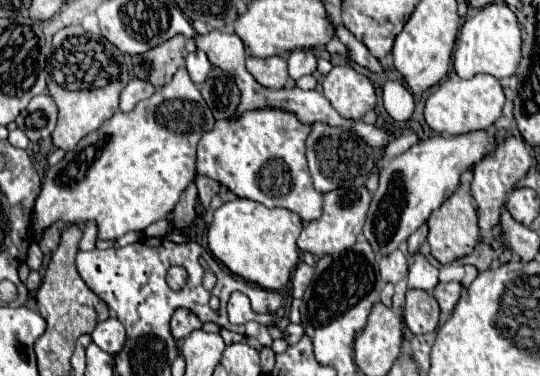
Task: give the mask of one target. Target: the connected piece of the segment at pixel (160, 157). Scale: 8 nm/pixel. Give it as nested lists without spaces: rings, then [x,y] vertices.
[[[180,67],[174,79],[158,87],[150,99],[140,101],[130,113],[118,111],[112,119],[108,119],[98,131],[86,135],[76,149],[68,151],[64,159],[48,167],[42,181],[40,197],[36,199],[34,213],[34,237],[40,235],[56,221],[84,225],[94,221],[98,225],[98,239],[118,239],[128,231],[144,231],[150,223],[166,219],[168,211],[174,209],[182,191],[196,175],[196,143],[200,137],[210,131],[214,125],[214,117],[202,99],[198,87],[190,81],[188,71]]]

